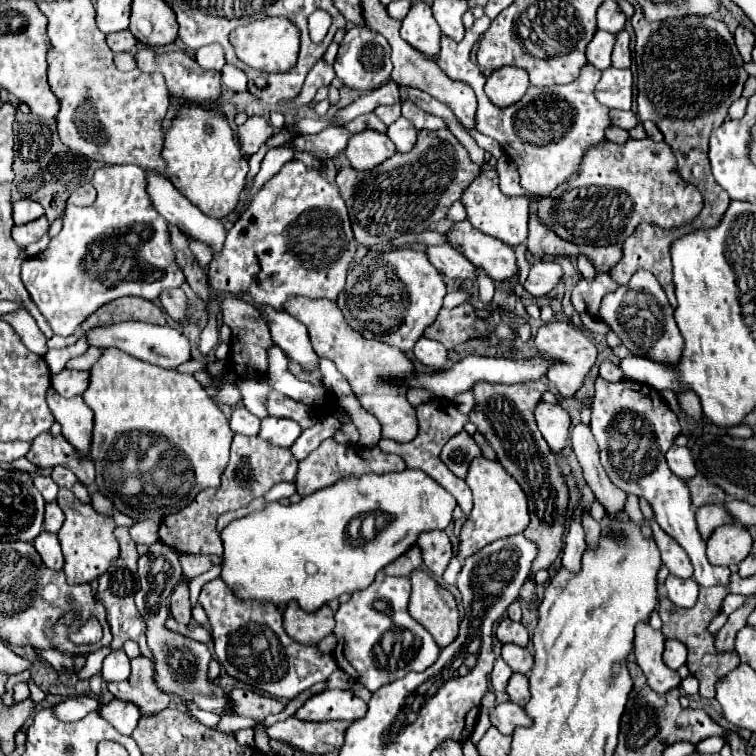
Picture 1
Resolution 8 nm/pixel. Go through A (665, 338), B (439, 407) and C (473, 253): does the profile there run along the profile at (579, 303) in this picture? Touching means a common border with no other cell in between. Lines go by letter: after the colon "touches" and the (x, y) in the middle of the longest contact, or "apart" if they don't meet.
A: touches (602, 300)
B: apart
C: apart

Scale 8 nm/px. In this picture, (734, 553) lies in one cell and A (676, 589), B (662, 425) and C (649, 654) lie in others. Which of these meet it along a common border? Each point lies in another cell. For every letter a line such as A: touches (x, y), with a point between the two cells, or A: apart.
A: apart
B: touches (709, 561)
C: apart

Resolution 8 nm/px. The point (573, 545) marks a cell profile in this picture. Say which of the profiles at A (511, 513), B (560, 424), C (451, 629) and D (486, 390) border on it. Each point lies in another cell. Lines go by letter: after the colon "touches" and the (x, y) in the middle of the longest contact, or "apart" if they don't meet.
A: apart
B: apart
C: apart
D: touches (562, 540)

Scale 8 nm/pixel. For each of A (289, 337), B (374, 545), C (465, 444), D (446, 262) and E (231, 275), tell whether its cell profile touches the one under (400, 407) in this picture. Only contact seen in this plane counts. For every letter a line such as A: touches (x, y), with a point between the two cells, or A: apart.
A: touches (306, 329)
B: apart
C: apart
D: apart
E: touches (309, 298)

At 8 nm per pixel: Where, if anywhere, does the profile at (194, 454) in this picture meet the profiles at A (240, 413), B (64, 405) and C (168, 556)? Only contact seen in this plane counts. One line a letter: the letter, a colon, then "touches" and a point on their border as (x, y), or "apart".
A: touches (229, 427)
B: touches (92, 415)
C: apart

